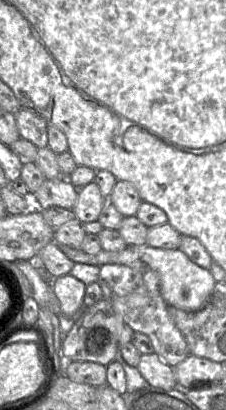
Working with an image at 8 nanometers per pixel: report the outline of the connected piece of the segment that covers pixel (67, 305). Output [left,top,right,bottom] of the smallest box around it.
[52,274,86,316]

